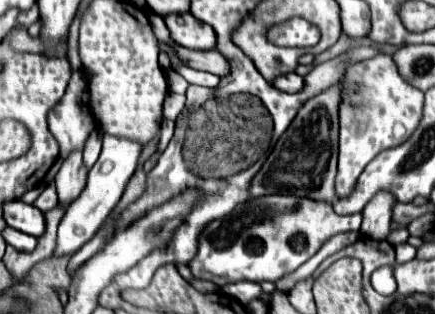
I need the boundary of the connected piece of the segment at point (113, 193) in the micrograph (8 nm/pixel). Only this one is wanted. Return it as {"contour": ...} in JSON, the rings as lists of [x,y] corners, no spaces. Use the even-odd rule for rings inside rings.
{"contour":[[[113,135],[103,137],[103,149],[101,149],[101,155],[99,155],[97,163],[89,171],[87,187],[67,207],[67,211],[65,211],[61,223],[59,223],[57,245],[55,245],[55,251],[53,251],[55,257],[73,255],[75,251],[79,251],[97,233],[97,229],[103,225],[103,221],[109,217],[109,213],[119,203],[131,175],[135,173],[139,155],[141,155],[139,141],[131,141],[131,139],[125,139],[125,137],[113,137]]]}

